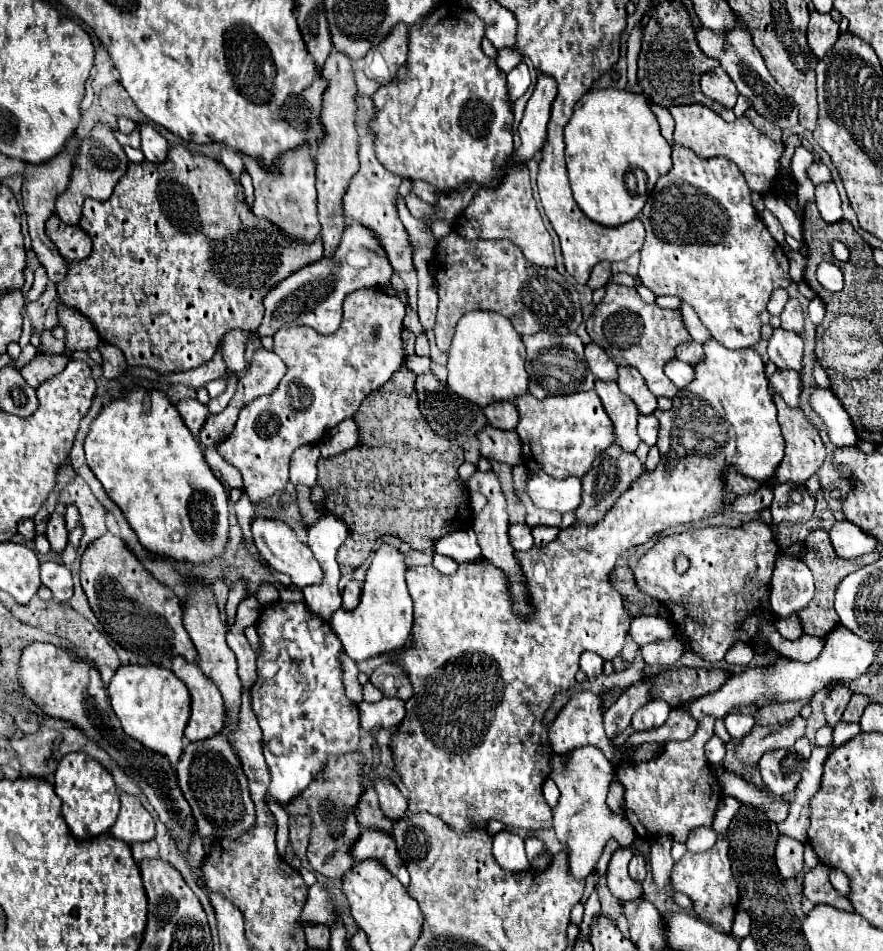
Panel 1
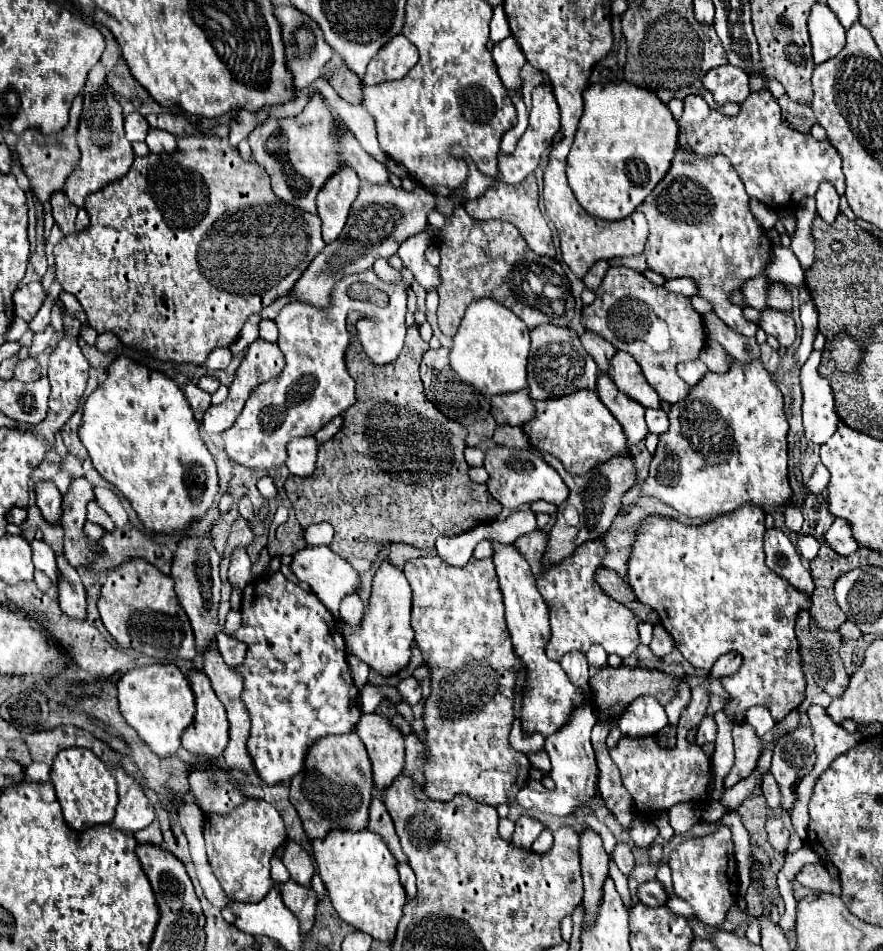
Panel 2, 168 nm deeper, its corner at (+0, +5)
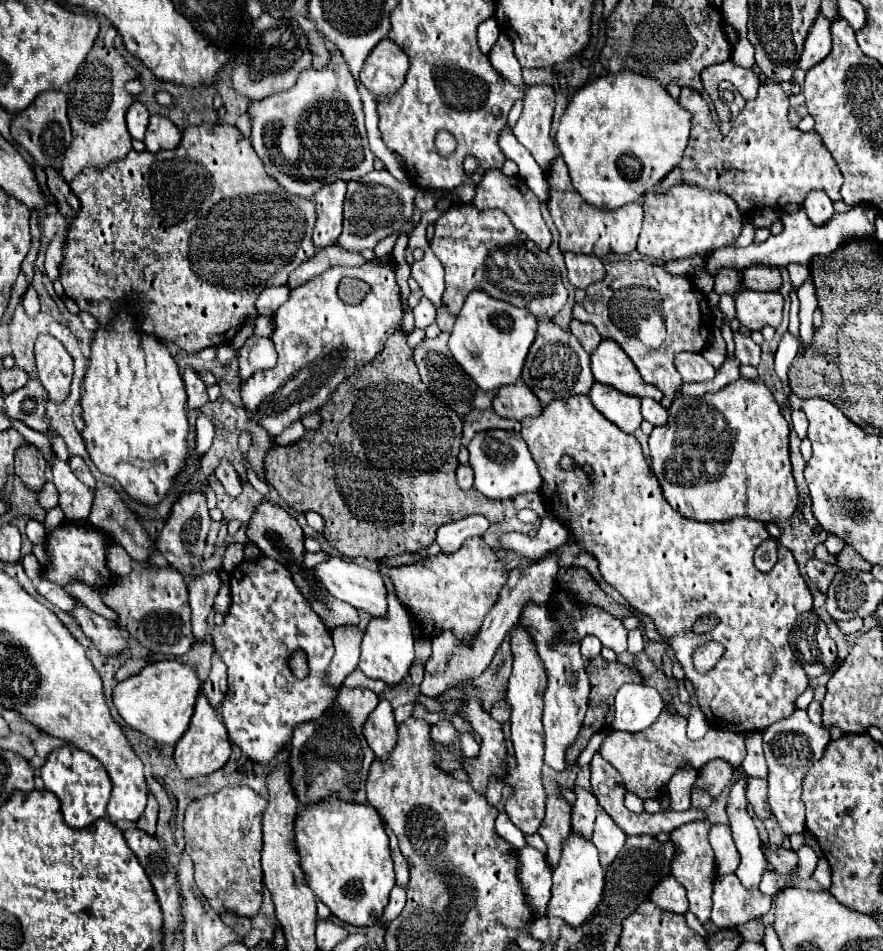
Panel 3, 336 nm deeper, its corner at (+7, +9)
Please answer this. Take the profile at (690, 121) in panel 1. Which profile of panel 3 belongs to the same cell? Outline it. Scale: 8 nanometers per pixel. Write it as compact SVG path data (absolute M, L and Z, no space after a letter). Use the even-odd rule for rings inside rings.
M767 81L761 85L759 97L753 101L747 101L747 105L739 111L739 115L735 117L735 121L731 125L729 135L721 135L717 123L713 121L713 117L709 113L707 101L701 97L701 93L697 89L685 87L681 91L679 101L685 109L689 109L693 113L689 145L685 149L681 163L661 183L655 185L655 193L667 193L671 189L671 185L675 185L675 183L687 183L687 185L701 187L701 189L723 191L725 195L729 195L735 201L737 209L741 213L753 213L753 211L761 209L761 205L775 207L775 209L787 207L787 205L801 205L805 201L807 193L813 189L825 191L833 203L841 199L839 189L843 185L843 177L837 169L837 163L833 161L833 157L829 157L829 151L825 149L821 137L817 137L815 131L805 133L787 119L789 117L789 95L783 91L783 87L779 83Z

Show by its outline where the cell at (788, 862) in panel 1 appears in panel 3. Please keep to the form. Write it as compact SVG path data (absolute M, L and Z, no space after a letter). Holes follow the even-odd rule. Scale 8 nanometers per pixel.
M747 779L747 801L753 805L753 811L759 819L765 821L767 817L771 817L771 809L767 803L767 779Z

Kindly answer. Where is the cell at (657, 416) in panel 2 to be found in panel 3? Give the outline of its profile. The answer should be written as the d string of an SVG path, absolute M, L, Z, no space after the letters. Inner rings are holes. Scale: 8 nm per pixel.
M643 399L641 413L643 413L643 419L649 421L651 425L665 425L667 423L667 409L653 399Z

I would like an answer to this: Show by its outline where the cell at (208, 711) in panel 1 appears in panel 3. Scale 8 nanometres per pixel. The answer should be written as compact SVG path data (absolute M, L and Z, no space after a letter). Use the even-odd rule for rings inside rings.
M201 695L197 699L193 721L189 729L185 731L185 737L181 737L181 741L177 741L175 745L175 753L173 753L175 765L183 777L197 779L197 777L205 777L221 769L229 761L229 757L231 757L231 743L227 737L227 729L223 721L219 719L219 715L215 713L215 709L205 701L205 695Z

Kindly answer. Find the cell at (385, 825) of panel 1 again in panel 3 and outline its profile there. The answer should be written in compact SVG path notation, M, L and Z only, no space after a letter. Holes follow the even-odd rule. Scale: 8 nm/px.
M385 829L385 831L387 831L389 841L391 841L391 853L393 853L393 861L395 861L397 885L399 885L399 887L407 887L407 883L409 883L409 867L407 867L407 861L405 861L405 857L403 857L401 851L399 851L397 837L391 833L391 829Z

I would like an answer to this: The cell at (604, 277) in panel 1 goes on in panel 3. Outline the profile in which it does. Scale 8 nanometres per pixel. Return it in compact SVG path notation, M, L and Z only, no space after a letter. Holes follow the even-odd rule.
M565 253L565 265L567 265L567 277L569 283L577 289L587 289L589 285L601 281L605 277L605 269L599 257L595 255L577 255L577 253Z

